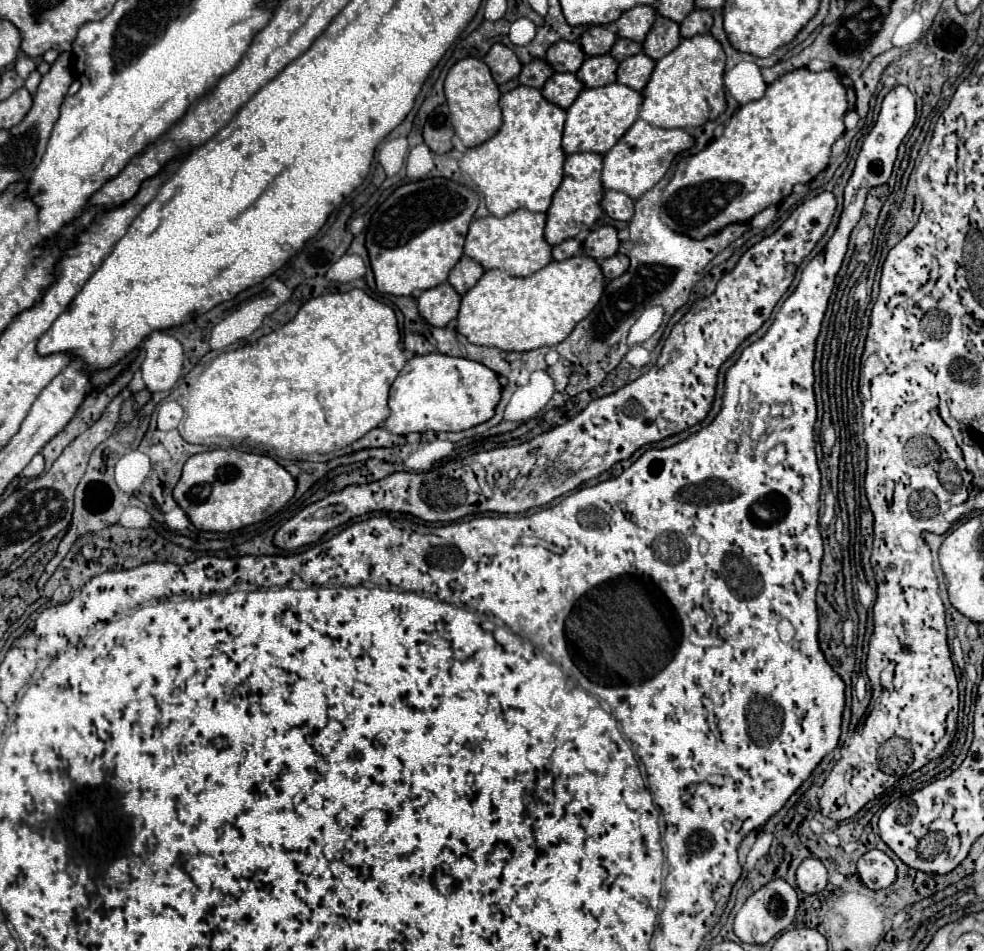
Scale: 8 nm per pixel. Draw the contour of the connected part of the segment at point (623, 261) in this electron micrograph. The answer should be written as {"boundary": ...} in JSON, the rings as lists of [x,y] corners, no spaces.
{"boundary":[[[615,254],[615,256],[601,262],[601,272],[607,280],[619,278],[627,268],[629,268],[629,258],[623,254]]]}

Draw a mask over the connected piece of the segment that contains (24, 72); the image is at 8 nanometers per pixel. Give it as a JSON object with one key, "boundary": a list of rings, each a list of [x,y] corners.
{"boundary":[[[23,56],[23,58],[19,58],[19,60],[15,62],[15,72],[17,72],[21,78],[27,78],[33,70],[35,70],[35,64],[33,64],[33,60],[31,60],[29,56]]]}

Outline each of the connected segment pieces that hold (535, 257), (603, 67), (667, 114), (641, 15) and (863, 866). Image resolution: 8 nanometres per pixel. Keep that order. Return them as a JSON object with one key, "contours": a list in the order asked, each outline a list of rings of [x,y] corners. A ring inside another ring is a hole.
{"contours":[[[[515,210],[505,218],[475,218],[469,224],[469,232],[465,238],[463,254],[471,260],[479,262],[485,270],[501,270],[509,276],[531,276],[533,272],[547,266],[551,258],[551,246],[543,238],[547,216],[543,212],[529,212],[529,210]]],[[[609,54],[603,56],[589,56],[585,58],[583,66],[575,76],[583,82],[585,88],[599,88],[615,82],[615,72],[617,72],[617,60]]],[[[711,34],[685,38],[679,46],[663,56],[641,90],[643,102],[639,118],[657,128],[683,128],[691,130],[715,120],[725,110],[725,88],[723,88],[725,52]]],[[[635,6],[627,12],[621,14],[621,18],[615,22],[617,24],[617,36],[643,42],[649,28],[653,26],[655,20],[655,8],[653,6]]],[[[869,850],[859,858],[857,874],[867,888],[881,890],[881,888],[889,888],[895,882],[897,866],[885,852]]]]}

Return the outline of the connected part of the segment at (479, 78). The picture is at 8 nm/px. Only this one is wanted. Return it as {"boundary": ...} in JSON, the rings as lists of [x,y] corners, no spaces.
{"boundary":[[[463,58],[459,60],[445,78],[445,98],[453,118],[455,134],[467,148],[473,148],[491,136],[497,134],[501,128],[501,108],[499,108],[499,90],[491,78],[491,72],[485,62],[477,58]]]}

